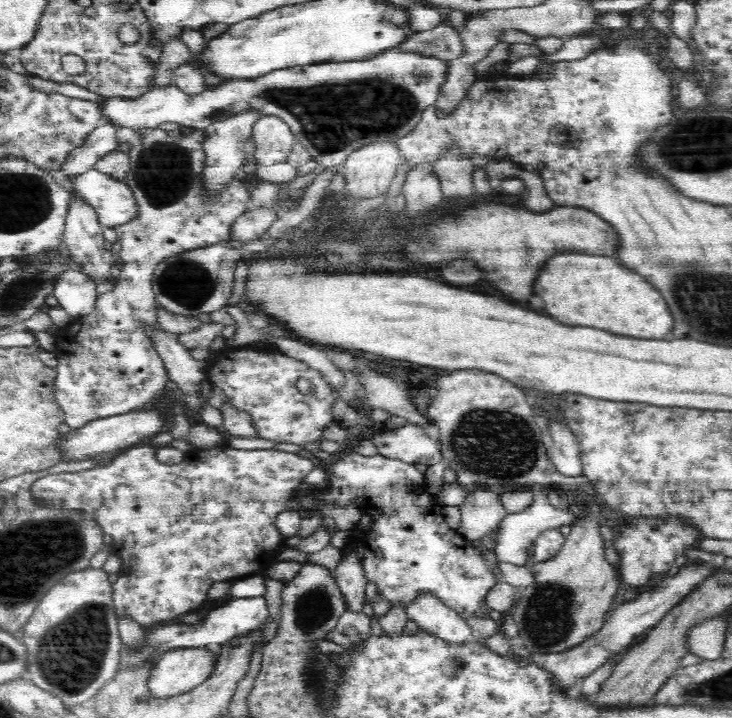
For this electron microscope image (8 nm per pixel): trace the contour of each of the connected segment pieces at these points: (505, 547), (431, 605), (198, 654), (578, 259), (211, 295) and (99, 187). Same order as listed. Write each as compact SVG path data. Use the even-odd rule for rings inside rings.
M540 490L535 491L533 503L526 510L514 512L514 514L508 513L506 518L501 520L497 527L498 534L496 534L496 545L494 548L498 562L506 562L516 566L525 565L528 562L528 558L530 558L528 556L530 550L534 552L535 541L540 533L544 532L544 530L559 528L562 525L572 525L578 520L578 516L572 514L571 511L552 506L547 494L541 493Z
M422 594L406 609L406 616L414 620L426 633L435 634L445 644L466 645L475 642L467 620L448 609L433 595Z
M180 647L166 651L148 676L151 695L172 697L194 690L212 674L219 656L216 647Z
M562 254L546 266L546 274L538 278L534 292L546 302L546 312L568 326L592 326L617 336L648 340L662 340L674 328L674 318L662 294L614 258Z
M223 242L169 256L155 266L152 276L157 304L174 314L196 317L224 308L232 296L235 265L240 261L238 246Z
M94 167L84 172L84 174L78 174L78 176L68 177L67 179L73 184L70 194L78 195L87 204L90 204L98 214L98 220L101 225L116 228L126 224L126 222L134 221L134 218L138 218L139 207L137 206L137 200L134 199L134 193L130 186L123 180L112 178Z

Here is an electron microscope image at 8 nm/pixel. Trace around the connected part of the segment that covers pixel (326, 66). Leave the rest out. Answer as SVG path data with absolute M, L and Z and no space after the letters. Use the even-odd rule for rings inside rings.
M396 48L396 49L384 50L381 54L378 54L376 57L368 58L368 60L358 60L358 61L348 61L348 62L314 63L313 65L296 66L296 67L293 67L290 69L274 70L273 72L270 72L269 74L264 74L262 77L259 77L259 78L235 79L234 81L222 82L219 86L216 86L216 87L208 87L207 86L207 88L204 89L204 92L202 92L202 94L198 94L198 95L188 95L188 94L184 93L184 90L180 89L179 87L176 87L175 85L172 85L172 86L168 86L168 87L158 87L158 88L154 88L154 89L149 89L143 96L140 96L139 98L104 97L102 102L96 103L96 104L99 104L99 110L102 110L101 116L102 116L103 121L109 122L109 124L113 124L113 126L117 126L118 129L129 128L129 129L135 130L137 132L146 130L146 129L150 129L150 130L157 129L157 126L160 126L160 124L164 124L164 122L176 122L176 124L180 124L183 126L192 127L194 129L205 130L206 128L209 128L211 122L214 122L218 118L228 118L228 117L230 117L230 114L241 113L242 111L251 111L251 110L261 111L262 116L275 116L275 117L281 118L289 126L289 128L291 129L291 132L295 135L296 141L300 145L304 145L304 147L306 147L306 150L312 155L312 159L316 160L316 162L318 162L318 164L322 164L322 166L325 166L325 169L328 169L328 168L332 168L332 166L333 167L343 166L346 162L347 156L352 151L358 150L359 147L361 147L362 145L366 145L366 143L382 142L382 139L392 139L396 143L397 140L401 140L402 138L404 138L404 136L408 136L408 134L412 134L412 130L414 130L414 128L416 128L416 125L420 122L422 112L424 112L424 110L429 106L433 106L436 108L436 115L438 116L438 118L446 117L445 112L441 112L440 109L438 109L438 107L436 107L436 102L439 98L439 89L444 85L444 80L446 80L446 78L447 78L448 70L449 70L449 64L448 64L448 60L446 60L446 59L434 57L434 55L425 55L424 53L419 53L418 51L404 51L402 49Z

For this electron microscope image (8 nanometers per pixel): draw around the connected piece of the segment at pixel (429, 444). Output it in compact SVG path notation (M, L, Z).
M409 422L396 428L385 428L371 438L380 455L408 464L432 464L442 462L439 443L430 439L424 430Z

